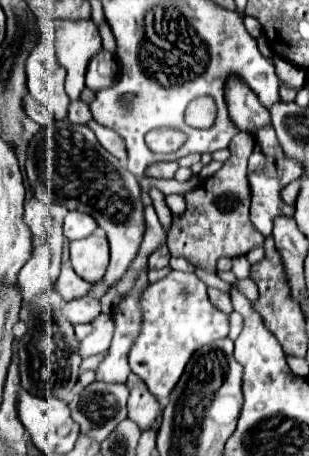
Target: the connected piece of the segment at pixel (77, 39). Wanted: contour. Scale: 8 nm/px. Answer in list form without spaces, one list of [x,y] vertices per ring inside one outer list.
[[[55,20],[57,60],[67,70],[65,90],[71,100],[79,100],[85,88],[85,72],[91,56],[103,50],[99,30],[93,20]]]

